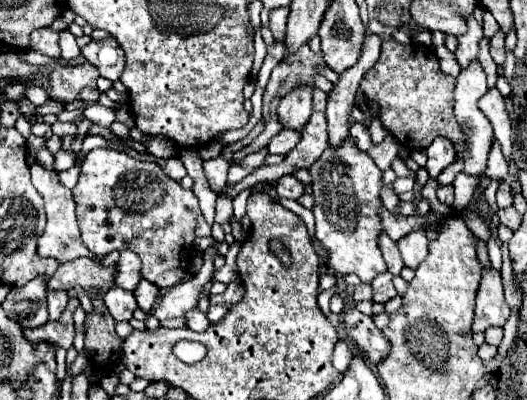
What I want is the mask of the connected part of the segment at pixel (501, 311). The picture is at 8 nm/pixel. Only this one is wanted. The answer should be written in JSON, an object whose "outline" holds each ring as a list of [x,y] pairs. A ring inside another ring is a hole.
{"outline":[[[494,268],[482,270],[482,282],[476,296],[472,332],[484,332],[490,326],[504,326],[508,316],[510,316],[510,308],[504,300],[500,274]]]}

